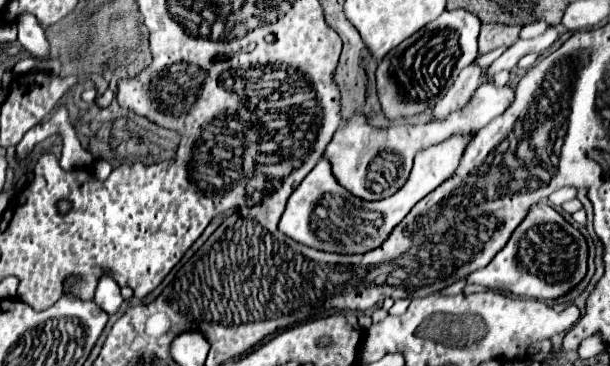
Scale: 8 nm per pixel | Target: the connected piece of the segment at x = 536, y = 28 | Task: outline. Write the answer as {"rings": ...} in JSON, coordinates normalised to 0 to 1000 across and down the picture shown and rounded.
{"rings":[[[875,57],[875,63],[869,63],[869,68],[862,68],[859,79],[856,79],[856,90],[852,90],[852,101],[879,101],[879,96],[885,96],[885,90],[892,90],[898,79],[898,63],[895,57]]]}

